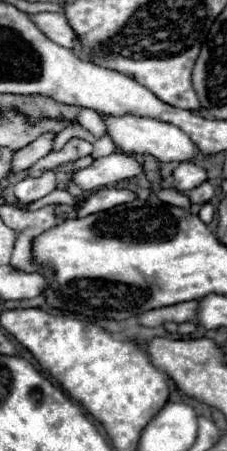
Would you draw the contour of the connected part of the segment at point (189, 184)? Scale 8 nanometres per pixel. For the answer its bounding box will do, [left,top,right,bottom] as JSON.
[173,161,207,191]

